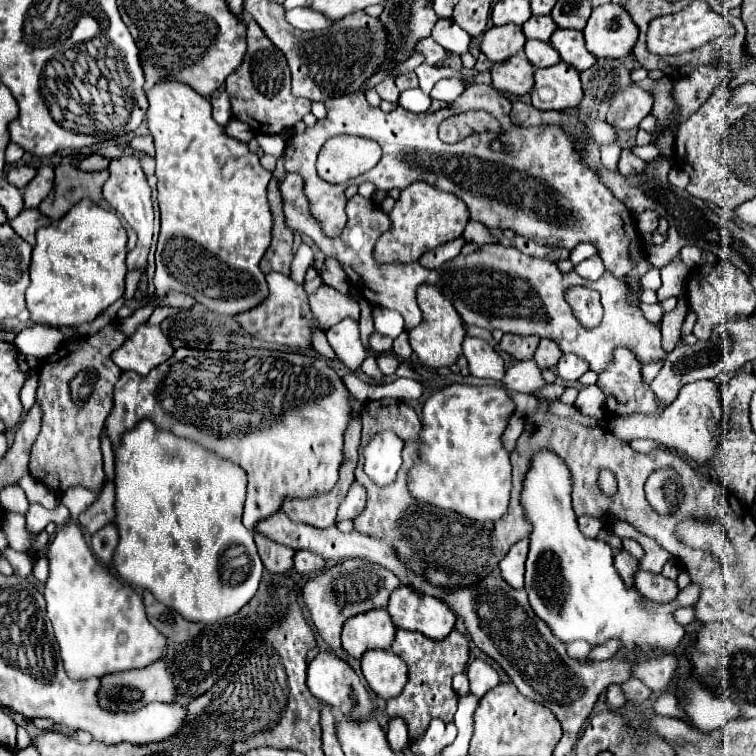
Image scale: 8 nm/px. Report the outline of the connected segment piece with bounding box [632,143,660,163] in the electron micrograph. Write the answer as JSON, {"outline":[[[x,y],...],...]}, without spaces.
{"outline":[[[650,143],[650,145],[646,145],[646,147],[634,147],[634,151],[632,151],[636,157],[640,157],[642,161],[652,161],[652,159],[656,159],[658,155],[660,155],[660,151],[658,151],[658,147],[654,145],[654,143]]]}

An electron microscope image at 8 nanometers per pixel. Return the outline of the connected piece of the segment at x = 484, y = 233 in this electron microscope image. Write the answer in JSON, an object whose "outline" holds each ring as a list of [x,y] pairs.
{"outline":[[[470,221],[466,225],[466,231],[462,235],[466,241],[472,241],[472,243],[478,243],[478,245],[492,245],[492,243],[500,243],[500,239],[496,239],[492,235],[492,231],[482,225],[482,223],[476,223],[476,221]]]}

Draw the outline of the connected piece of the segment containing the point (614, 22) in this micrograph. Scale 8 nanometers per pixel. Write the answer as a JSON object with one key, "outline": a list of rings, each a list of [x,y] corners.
{"outline":[[[608,3],[592,9],[584,37],[592,55],[620,59],[634,49],[638,27],[622,5]]]}

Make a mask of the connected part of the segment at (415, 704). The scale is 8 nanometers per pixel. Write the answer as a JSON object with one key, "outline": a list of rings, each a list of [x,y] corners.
{"outline":[[[398,629],[396,639],[392,643],[392,653],[396,653],[408,665],[408,683],[398,697],[386,701],[386,711],[390,717],[402,717],[408,725],[410,737],[418,737],[424,733],[426,725],[438,717],[442,721],[454,721],[456,699],[458,695],[452,689],[452,677],[466,671],[468,665],[468,639],[456,629],[444,641],[432,641],[422,633],[402,631]]]}

